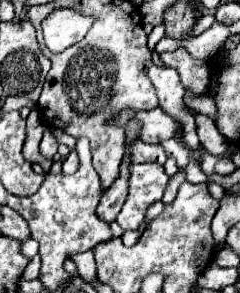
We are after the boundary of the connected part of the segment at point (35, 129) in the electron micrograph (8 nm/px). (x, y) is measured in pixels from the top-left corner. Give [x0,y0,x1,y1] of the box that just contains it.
[23,110,52,172]

